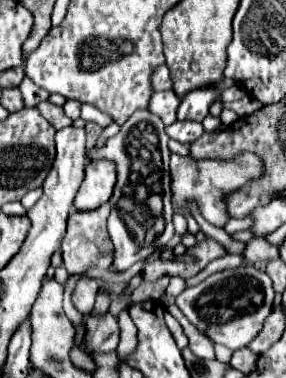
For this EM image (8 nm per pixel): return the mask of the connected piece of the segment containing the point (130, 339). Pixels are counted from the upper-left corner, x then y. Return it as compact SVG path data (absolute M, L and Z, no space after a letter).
M128 307L118 315L118 319L120 319L120 329L122 329L118 353L120 353L122 361L124 361L124 357L136 349L136 327L134 327L132 321L126 321L128 319Z

